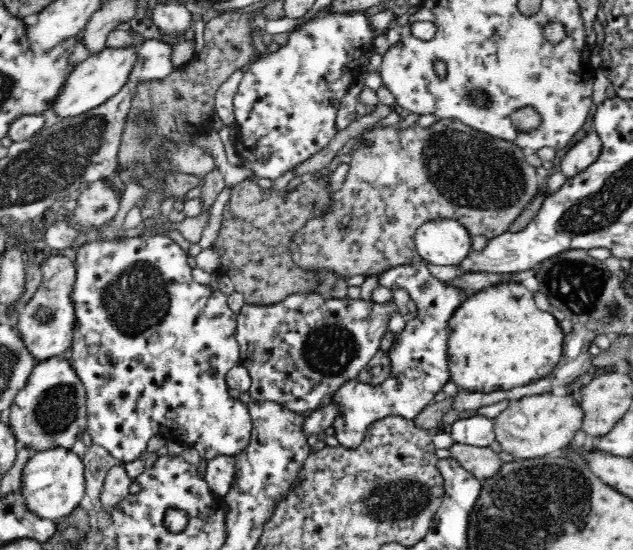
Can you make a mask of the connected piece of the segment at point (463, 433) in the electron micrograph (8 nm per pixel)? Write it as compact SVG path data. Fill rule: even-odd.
M477 414L467 419L457 419L451 427L448 434L454 444L486 447L496 441L495 421Z

